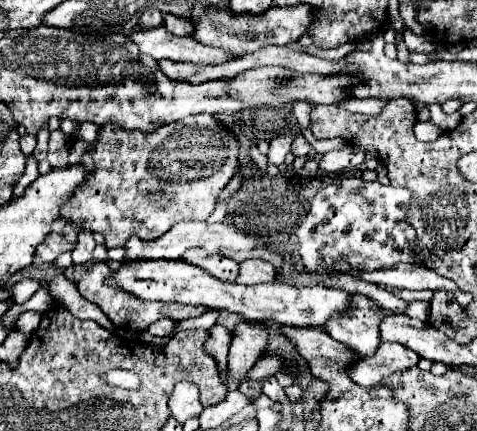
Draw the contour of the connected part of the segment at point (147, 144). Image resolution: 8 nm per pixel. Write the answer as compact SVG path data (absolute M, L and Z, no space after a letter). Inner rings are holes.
M207 114L159 126L159 130L153 130L151 134L127 134L127 130L115 130L115 126L101 126L95 148L95 174L91 174L91 178L75 190L75 198L63 206L63 218L77 222L83 230L103 234L107 248L125 246L131 236L151 242L171 230L177 222L205 220L213 212L221 188L237 170L237 148L235 136Z

